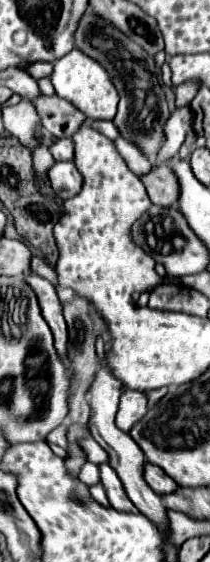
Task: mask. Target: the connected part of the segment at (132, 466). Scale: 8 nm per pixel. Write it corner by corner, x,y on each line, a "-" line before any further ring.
99,369
95,375
95,381
91,385
93,389
89,389
89,405
91,405
91,421
89,421
89,431
93,435
93,439
109,453
109,465
117,471
123,489
127,493
127,497
133,501
133,505
139,509
139,513
145,513
145,517
149,517
155,525
161,525
161,521
165,521
165,505
161,501
161,497
157,493
153,493
149,489
149,485
143,481
143,463
145,463
145,455
139,449
139,445
121,429
115,427
115,413
117,413
117,405
119,405
119,395
123,391
121,381
117,381
109,369

